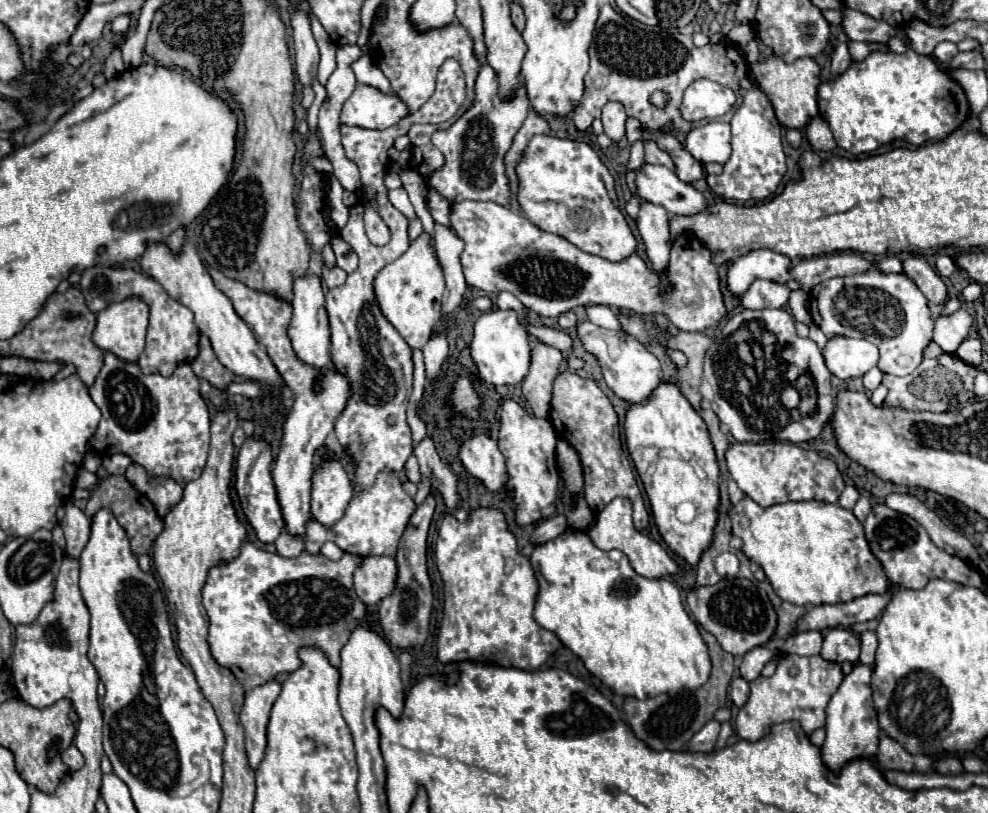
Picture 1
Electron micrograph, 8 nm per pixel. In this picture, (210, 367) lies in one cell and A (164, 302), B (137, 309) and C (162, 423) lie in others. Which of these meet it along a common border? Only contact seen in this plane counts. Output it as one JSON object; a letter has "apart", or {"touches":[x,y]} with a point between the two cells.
{"A":{"touches":[198,348]},"B":"apart","C":{"touches":[194,372]}}

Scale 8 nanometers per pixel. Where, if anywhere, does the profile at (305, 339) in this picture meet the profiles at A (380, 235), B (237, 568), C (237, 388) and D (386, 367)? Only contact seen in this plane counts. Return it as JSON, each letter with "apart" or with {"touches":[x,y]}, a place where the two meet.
{"A":"apart","B":"apart","C":"apart","D":{"touches":[329,326]}}

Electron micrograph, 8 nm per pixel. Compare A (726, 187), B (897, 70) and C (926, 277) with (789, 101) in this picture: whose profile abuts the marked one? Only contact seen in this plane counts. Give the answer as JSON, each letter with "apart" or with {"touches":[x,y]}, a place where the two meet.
{"A":{"touches":[770,104]},"B":{"touches":[817,100]},"C":"apart"}

